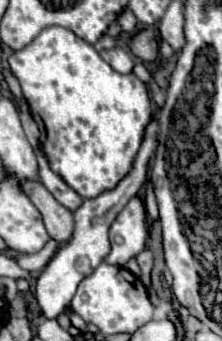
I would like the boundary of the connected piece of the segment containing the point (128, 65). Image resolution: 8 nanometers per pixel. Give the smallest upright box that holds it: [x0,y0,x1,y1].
[99,46,133,74]

